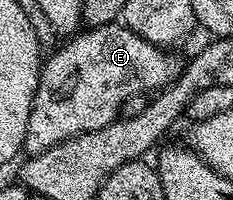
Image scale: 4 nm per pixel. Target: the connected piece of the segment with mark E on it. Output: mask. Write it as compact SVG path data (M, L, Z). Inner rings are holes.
M118 22L83 29L63 42L66 43L62 47L59 45L53 51L55 54L47 62L45 59L41 63L38 72L38 87L34 93L34 107L31 108L28 116L24 143L27 155L39 154L70 138L79 138L81 134L87 134L96 128L104 128L104 124L115 121L119 117L124 100L128 100L128 96L161 91L180 73L179 64L169 62L162 55L165 53L159 47L153 46L151 42L145 42L136 32L132 32L126 25Z

